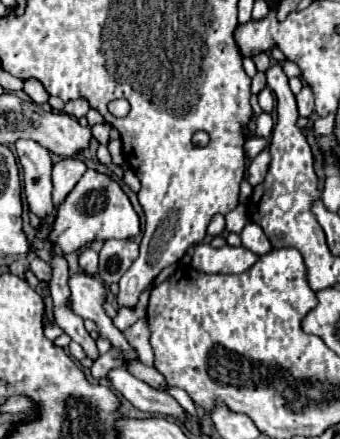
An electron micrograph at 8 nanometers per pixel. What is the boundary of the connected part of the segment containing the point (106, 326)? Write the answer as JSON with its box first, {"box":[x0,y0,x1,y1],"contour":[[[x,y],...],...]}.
{"box":[69,274,137,362],"contour":[[[77,274],[77,276],[69,278],[69,288],[71,288],[71,308],[73,308],[73,312],[77,312],[83,318],[93,320],[97,324],[99,336],[109,340],[111,346],[123,354],[125,362],[135,360],[137,358],[135,348],[131,348],[127,338],[123,336],[123,332],[113,326],[111,318],[107,316],[107,312],[103,308],[105,300],[107,300],[107,294],[109,294],[107,286],[103,282],[99,282],[99,278]]]}

